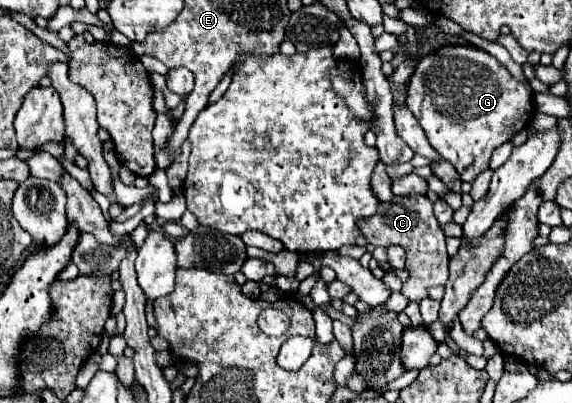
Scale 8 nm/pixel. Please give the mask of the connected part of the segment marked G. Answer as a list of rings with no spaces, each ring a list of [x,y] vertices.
[[[443,45],[421,57],[409,81],[407,107],[417,111],[431,147],[469,183],[489,167],[493,151],[523,131],[533,115],[529,83],[515,81],[493,55],[473,45]]]

